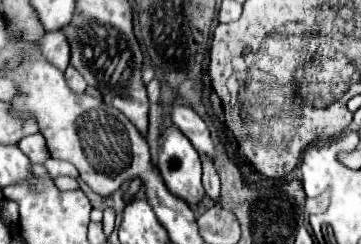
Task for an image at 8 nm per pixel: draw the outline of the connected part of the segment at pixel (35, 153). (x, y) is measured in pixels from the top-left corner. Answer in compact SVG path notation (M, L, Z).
M32 134L32 136L26 136L18 142L18 146L22 148L22 152L36 164L42 164L46 158L50 158L48 154L48 148L46 148L46 140L42 134Z

